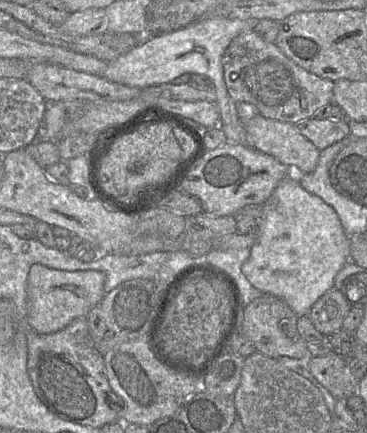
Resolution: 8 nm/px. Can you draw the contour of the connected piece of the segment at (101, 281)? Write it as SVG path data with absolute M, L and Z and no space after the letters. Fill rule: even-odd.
M32 265L27 280L27 325L38 334L50 334L62 330L78 317L87 316L105 295L105 280L106 275L101 271L64 271Z

